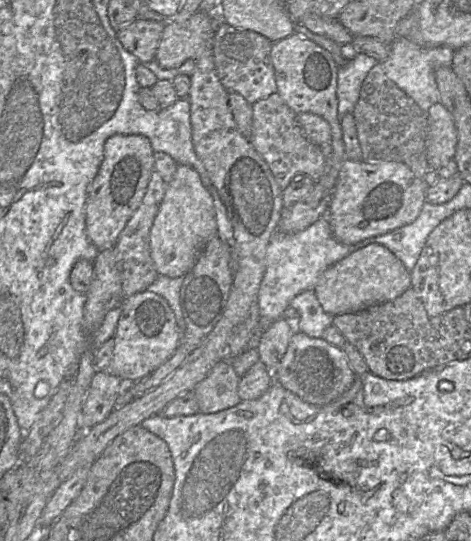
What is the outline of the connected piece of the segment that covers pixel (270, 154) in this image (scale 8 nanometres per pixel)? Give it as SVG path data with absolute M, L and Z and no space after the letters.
M275 92L252 104L252 133L249 142L269 166L275 181L283 191L297 174L304 174L315 181L319 178L324 156L321 148L310 142L297 124L296 114Z

